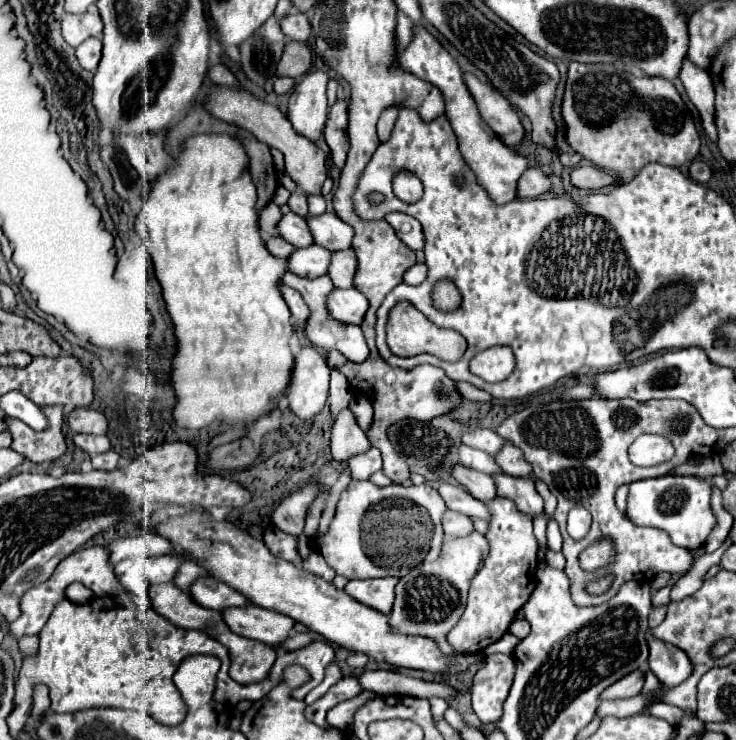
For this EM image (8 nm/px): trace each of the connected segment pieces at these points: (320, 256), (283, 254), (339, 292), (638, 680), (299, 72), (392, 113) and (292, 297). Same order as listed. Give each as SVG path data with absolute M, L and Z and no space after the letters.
M310 245L296 249L286 259L286 269L300 277L320 277L326 275L328 263L330 263L330 251L320 245Z
M270 237L270 239L266 239L266 249L268 249L274 257L280 257L280 259L286 259L286 257L294 251L294 247L290 247L290 243L284 243L284 239L280 239L280 237Z
M354 287L334 289L328 295L326 307L328 307L328 313L334 319L338 319L340 323L356 323L358 325L360 319L364 317L364 313L366 313L366 309L368 309L368 301Z
M634 671L626 677L622 677L620 681L616 681L614 685L610 685L604 695L600 695L600 699L624 699L624 697L632 697L638 695L644 687L644 673L642 671Z
M286 43L284 55L280 59L278 67L278 77L294 77L300 79L312 69L312 49L304 43Z
M388 107L384 109L380 121L378 121L378 139L380 143L386 143L390 133L392 133L392 127L394 127L394 121L396 121L396 115L398 115L398 109L396 107Z
M280 285L280 293L282 293L282 297L284 297L284 301L286 301L286 305L288 305L292 317L294 317L296 321L300 321L300 323L306 323L308 307L306 307L306 303L302 301L302 295L300 295L296 289L290 289L290 287L286 287L286 285Z

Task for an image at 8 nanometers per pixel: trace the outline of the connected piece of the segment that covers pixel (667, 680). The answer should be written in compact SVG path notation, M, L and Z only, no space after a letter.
M650 631L646 633L646 641L650 647L650 671L660 679L660 683L674 687L676 683L688 679L688 675L692 673L692 663L684 655L684 651L680 651L672 643L656 639Z

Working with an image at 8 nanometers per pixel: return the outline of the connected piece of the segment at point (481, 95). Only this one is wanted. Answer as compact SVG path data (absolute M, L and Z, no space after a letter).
M464 73L464 79L472 97L478 103L480 115L486 119L496 137L508 147L520 147L524 143L526 131L508 99L470 73Z

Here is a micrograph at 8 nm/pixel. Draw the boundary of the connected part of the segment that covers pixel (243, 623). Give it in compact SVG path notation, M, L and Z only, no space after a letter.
M258 605L226 607L222 617L236 635L262 641L272 647L282 643L294 627L294 619L272 609L262 609Z

